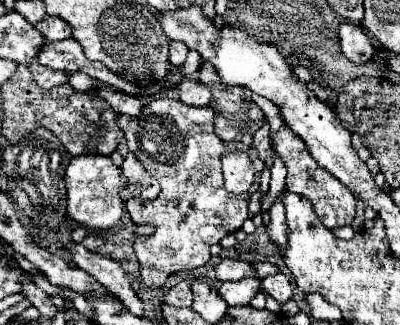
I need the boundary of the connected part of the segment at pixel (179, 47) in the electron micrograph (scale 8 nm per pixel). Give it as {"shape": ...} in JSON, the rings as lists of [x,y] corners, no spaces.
{"shape":[[[171,41],[171,49],[169,49],[169,63],[173,63],[175,67],[181,67],[185,63],[185,57],[187,57],[187,47],[185,43],[175,43]]]}

